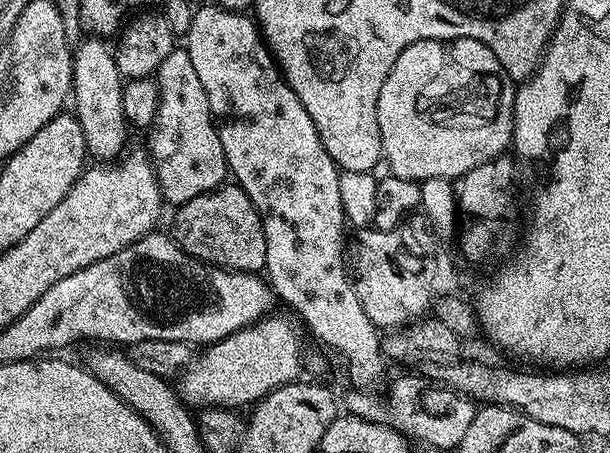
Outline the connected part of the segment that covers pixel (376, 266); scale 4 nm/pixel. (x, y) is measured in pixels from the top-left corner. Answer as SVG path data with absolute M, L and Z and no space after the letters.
M415 213L398 227L381 231L374 225L360 227L354 232L355 244L349 247L349 274L355 284L355 292L361 301L361 309L369 316L369 321L380 329L395 327L403 329L422 320L432 310L439 297L454 295L460 290L459 271L455 259L447 252L447 247L438 239L436 228L422 214Z

